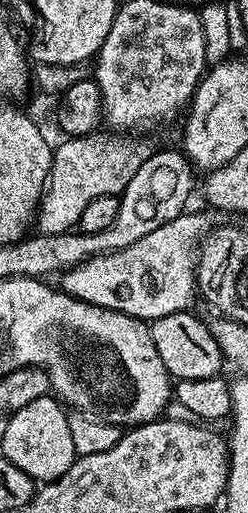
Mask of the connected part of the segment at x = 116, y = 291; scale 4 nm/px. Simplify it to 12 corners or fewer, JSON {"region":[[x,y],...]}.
{"region":[[181,213],[60,274],[146,323],[186,312],[212,221]]}

